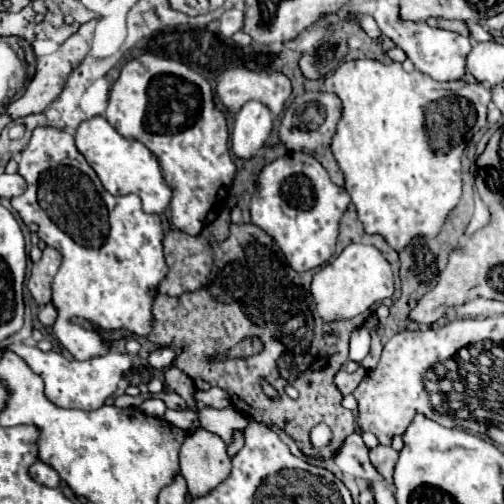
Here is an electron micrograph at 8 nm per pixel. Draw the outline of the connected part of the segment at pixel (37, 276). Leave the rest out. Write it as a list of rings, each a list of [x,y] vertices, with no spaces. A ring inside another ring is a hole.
[[[54,248],[42,250],[42,260],[32,266],[32,274],[28,280],[28,290],[38,306],[44,306],[50,302],[50,284],[54,274],[58,272],[62,262],[62,256]]]

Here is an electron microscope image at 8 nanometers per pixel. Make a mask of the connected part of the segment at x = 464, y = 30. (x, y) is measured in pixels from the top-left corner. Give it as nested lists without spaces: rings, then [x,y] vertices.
[[[438,18],[438,28],[442,30],[450,30],[450,32],[456,32],[456,34],[462,34],[462,36],[468,36],[468,26],[464,22],[458,22],[458,20],[444,20],[444,18]]]

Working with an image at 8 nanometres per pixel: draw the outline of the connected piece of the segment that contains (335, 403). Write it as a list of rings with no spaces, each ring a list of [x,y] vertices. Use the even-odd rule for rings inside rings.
[[[230,224],[228,240],[218,242],[212,248],[214,266],[208,282],[198,292],[184,294],[180,298],[164,298],[158,294],[152,308],[154,328],[146,338],[158,346],[164,344],[174,348],[174,364],[194,380],[198,390],[206,390],[206,386],[200,386],[200,380],[226,390],[240,412],[252,420],[262,420],[266,426],[284,430],[302,444],[304,456],[324,456],[322,460],[336,456],[338,448],[356,430],[356,426],[354,414],[340,404],[342,394],[334,384],[334,376],[348,360],[350,334],[364,324],[366,314],[324,326],[310,294],[312,274],[294,272],[276,242],[256,224]],[[332,330],[336,330],[338,342],[328,346],[324,336]],[[248,336],[258,336],[264,342],[264,350],[260,354],[208,362],[208,356],[226,352]],[[260,378],[268,380],[278,390],[278,400],[270,400],[262,392]],[[286,386],[294,386],[298,390],[296,400],[282,392]],[[320,422],[332,428],[334,440],[324,450],[312,450],[308,432]]]

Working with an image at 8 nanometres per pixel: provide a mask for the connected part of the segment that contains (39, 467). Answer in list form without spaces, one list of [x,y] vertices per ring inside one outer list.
[[[36,462],[32,468],[30,468],[30,476],[38,482],[38,484],[44,484],[44,486],[50,486],[50,488],[56,488],[60,484],[60,476],[58,472],[44,464],[44,462]]]

